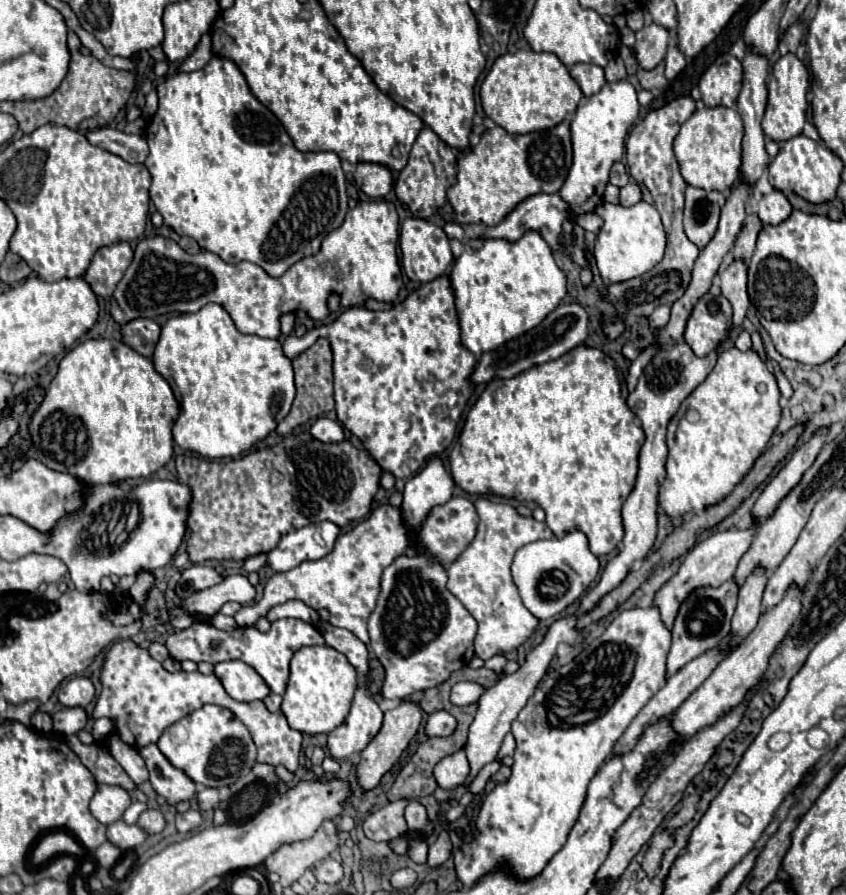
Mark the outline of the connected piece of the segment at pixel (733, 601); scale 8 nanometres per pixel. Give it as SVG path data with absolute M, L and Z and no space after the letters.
M734 578L728 580L726 584L720 584L718 588L706 586L706 588L698 588L690 592L690 596L680 604L680 610L672 628L668 676L672 676L676 670L680 670L684 664L694 660L696 656L714 648L730 632L730 620L734 616L736 604L738 604L738 584L734 582Z

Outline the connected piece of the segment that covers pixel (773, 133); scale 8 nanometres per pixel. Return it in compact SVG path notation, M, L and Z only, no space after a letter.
M796 54L782 56L772 66L771 72L772 79L767 83L768 106L766 106L766 114L762 120L762 128L764 128L766 136L770 136L772 140L782 144L782 142L802 134L802 126L806 122L806 108L808 108L806 92L808 92L810 76L808 76L806 66L796 58Z

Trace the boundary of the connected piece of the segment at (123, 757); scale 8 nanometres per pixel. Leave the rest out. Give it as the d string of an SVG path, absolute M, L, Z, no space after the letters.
M116 734L110 740L110 754L116 758L116 762L126 770L126 774L136 784L142 784L148 780L148 768L146 768L144 760L140 758L140 754L134 748L126 746Z

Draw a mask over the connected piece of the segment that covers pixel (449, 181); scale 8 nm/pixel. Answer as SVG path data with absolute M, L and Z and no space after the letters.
M424 126L412 146L408 164L398 176L394 188L398 200L406 204L416 218L430 218L432 214L436 214L448 202L446 192L456 182L456 160L458 158L454 150L448 144L444 144L428 126Z

